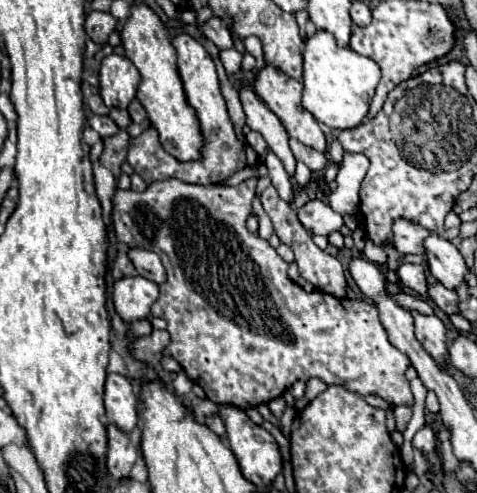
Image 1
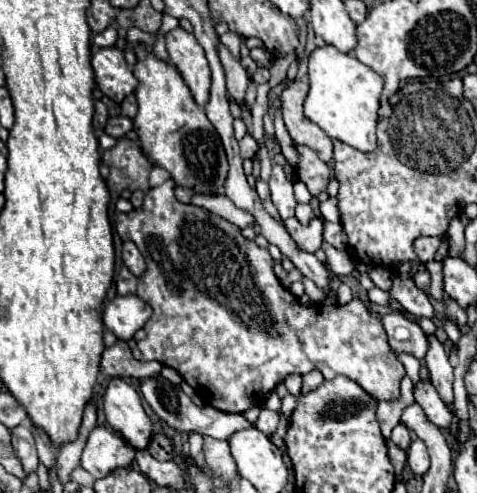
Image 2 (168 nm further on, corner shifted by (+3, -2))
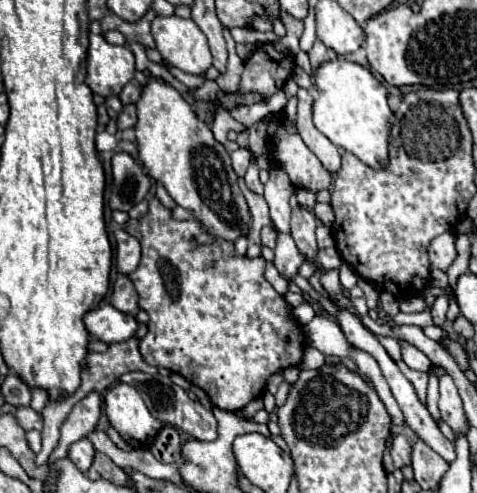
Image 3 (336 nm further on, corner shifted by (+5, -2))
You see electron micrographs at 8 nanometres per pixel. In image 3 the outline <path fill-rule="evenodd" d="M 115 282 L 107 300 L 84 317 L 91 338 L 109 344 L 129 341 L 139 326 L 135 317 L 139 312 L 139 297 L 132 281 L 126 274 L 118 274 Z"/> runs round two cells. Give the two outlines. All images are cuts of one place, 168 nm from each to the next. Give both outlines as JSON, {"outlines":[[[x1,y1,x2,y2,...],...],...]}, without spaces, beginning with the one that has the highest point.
{"outlines":[[[118,274,113,287,110,287,111,293,107,297,107,301,114,305,116,309,131,313,134,316,139,312,138,294,128,275]],[[104,301,97,309,88,311,84,317,84,325,88,329,91,338,99,339,104,343,121,343,122,341,129,341,130,338,135,336,138,331,139,322,136,317,131,313,124,313,116,309,109,301]]]}

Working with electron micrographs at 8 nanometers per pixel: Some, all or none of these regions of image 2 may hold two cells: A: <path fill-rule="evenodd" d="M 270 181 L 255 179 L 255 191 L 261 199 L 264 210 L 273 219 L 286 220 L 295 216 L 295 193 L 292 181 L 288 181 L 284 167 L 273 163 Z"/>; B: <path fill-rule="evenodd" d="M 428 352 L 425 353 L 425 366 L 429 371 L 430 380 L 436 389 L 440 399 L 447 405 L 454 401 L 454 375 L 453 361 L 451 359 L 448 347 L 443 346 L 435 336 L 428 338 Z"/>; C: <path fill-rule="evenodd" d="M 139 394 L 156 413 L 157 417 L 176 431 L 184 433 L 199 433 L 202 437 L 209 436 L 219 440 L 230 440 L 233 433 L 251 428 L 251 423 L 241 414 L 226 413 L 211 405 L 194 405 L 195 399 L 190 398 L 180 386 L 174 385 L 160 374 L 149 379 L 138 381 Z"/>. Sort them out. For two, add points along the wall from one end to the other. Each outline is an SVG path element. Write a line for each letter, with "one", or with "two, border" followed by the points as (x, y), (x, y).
A: two, border (268, 182), (271, 200), (281, 219)
B: one
C: one

